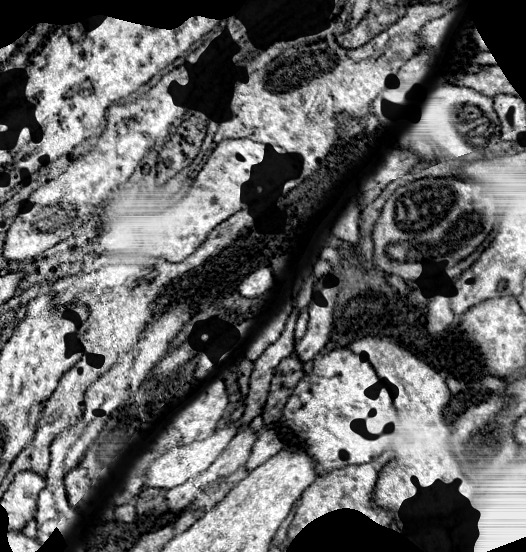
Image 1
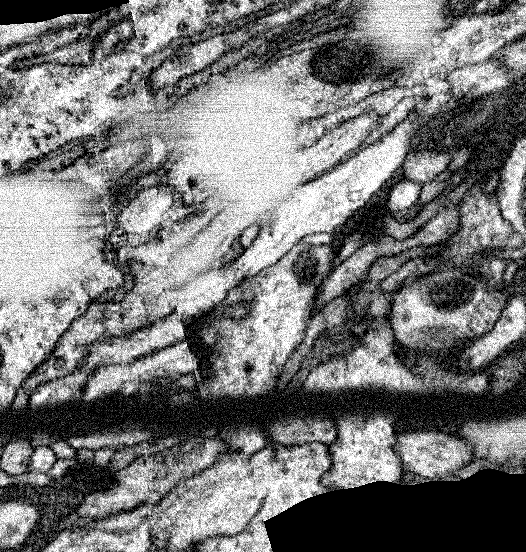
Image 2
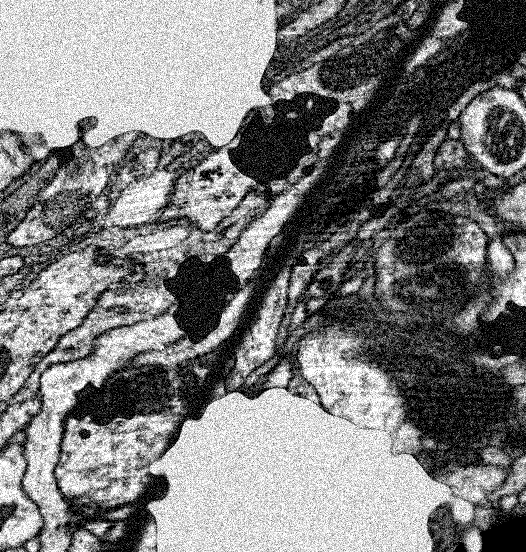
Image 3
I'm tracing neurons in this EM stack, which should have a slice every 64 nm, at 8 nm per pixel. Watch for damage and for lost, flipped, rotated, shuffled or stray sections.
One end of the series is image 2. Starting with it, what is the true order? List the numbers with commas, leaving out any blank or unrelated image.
2, 3, 1

